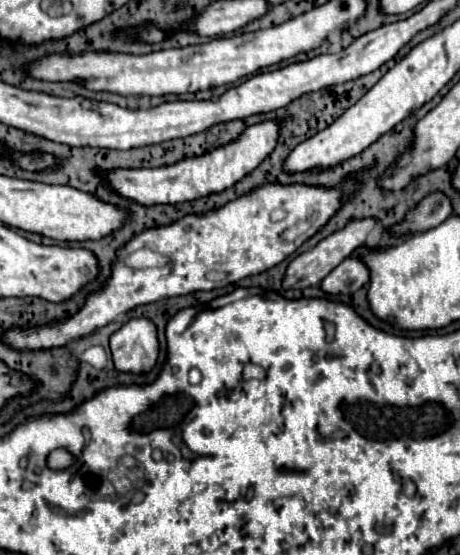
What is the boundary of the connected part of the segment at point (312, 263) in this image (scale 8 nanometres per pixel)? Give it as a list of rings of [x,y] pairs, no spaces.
[[[363,217],[363,219],[355,219],[355,221],[349,221],[343,229],[335,231],[333,235],[325,237],[321,243],[317,243],[313,249],[301,253],[299,257],[295,257],[289,267],[287,267],[287,273],[285,273],[285,279],[283,279],[283,287],[285,289],[303,289],[303,287],[311,287],[311,285],[319,285],[339,263],[343,263],[347,257],[353,255],[355,249],[359,249],[361,245],[365,245],[367,241],[367,235],[379,225],[379,219],[375,217]]]

